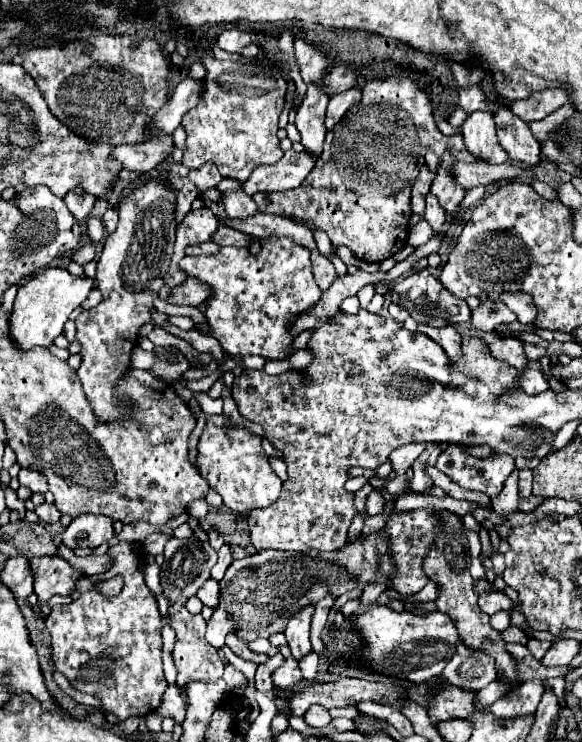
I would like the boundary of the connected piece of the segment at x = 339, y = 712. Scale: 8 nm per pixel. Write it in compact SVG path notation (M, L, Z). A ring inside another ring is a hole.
M350 705L345 708L332 708L329 710L329 713L333 714L333 718L345 717L350 720L354 720L357 716L360 716L360 712L354 705Z

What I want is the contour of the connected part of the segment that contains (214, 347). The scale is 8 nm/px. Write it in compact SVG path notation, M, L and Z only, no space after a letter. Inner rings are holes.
M167 324L167 326L163 326L163 328L165 328L165 330L169 330L171 334L179 336L179 338L183 338L183 340L187 340L195 350L199 350L199 352L211 352L211 354L213 354L213 358L215 358L217 362L221 362L221 360L223 360L221 346L219 346L219 342L217 342L213 336L201 334L201 332L197 332L197 330L185 332L185 330L181 330L181 328L177 328L177 326L171 326L171 324Z

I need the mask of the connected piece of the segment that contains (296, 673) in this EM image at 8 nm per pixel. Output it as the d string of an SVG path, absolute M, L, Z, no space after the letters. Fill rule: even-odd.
M281 646L279 652L285 656L285 664L273 672L273 684L277 688L293 688L295 684L301 684L303 682L303 676L301 676L301 670L299 670L297 662L291 660L289 648L287 646Z

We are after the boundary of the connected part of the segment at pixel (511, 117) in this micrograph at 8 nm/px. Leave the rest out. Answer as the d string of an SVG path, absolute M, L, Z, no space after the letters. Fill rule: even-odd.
M497 106L495 110L495 126L497 126L497 138L507 156L515 162L523 162L527 166L539 166L541 146L531 134L527 122L523 122L519 116L511 112L509 106Z

